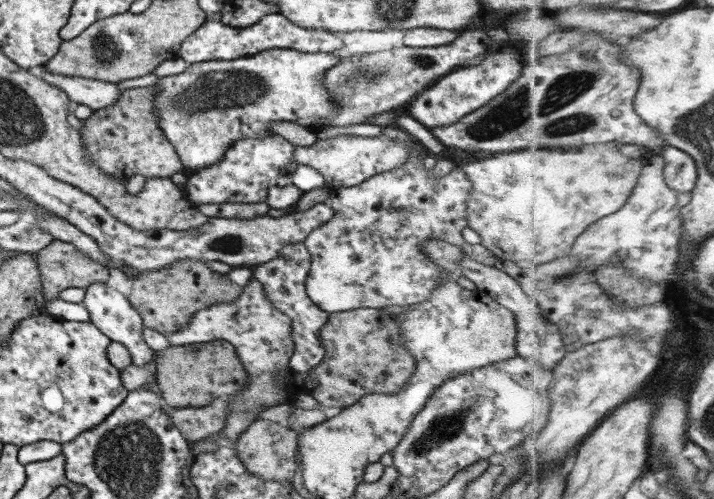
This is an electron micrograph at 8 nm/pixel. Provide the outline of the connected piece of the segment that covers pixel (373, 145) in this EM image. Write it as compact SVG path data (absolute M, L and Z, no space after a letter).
M286 121L274 122L268 130L276 135L282 135L295 146L294 165L303 164L315 168L325 178L325 184L335 188L358 186L381 172L398 168L407 163L411 153L411 144L392 140L383 134L376 137L338 135L335 138L322 140L317 138L316 132L312 129Z

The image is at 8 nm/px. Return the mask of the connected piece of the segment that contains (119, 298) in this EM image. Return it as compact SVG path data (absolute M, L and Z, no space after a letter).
M92 283L85 288L85 297L81 303L89 312L89 321L100 329L100 332L108 336L110 341L122 344L127 348L132 357L132 365L143 367L152 362L154 351L142 340L142 317L124 294L107 286L106 283Z

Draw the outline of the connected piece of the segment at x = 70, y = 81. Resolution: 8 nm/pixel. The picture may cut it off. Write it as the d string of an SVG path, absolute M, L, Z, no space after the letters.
M45 65L42 77L48 84L60 88L71 102L84 104L93 111L112 106L118 102L121 92L117 84L110 81L92 80L82 77L52 74Z

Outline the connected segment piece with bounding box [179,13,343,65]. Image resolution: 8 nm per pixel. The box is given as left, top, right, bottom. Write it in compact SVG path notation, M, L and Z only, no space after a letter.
M270 13L262 15L256 24L243 29L232 28L222 21L206 21L196 32L181 42L179 58L191 65L208 60L234 60L277 48L291 48L300 52L331 53L339 51L342 46L339 33L302 28L280 13Z

